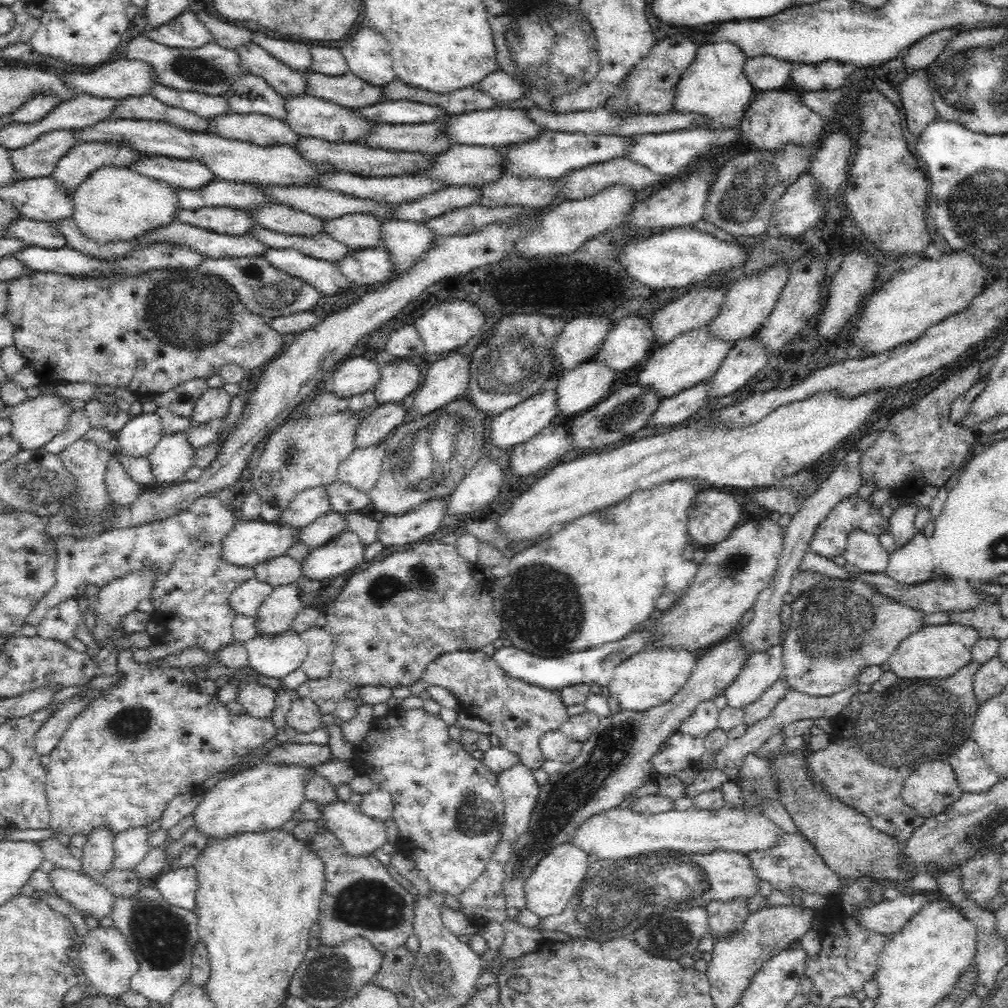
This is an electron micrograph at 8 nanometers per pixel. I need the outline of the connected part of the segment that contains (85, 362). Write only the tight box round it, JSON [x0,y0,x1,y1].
[3,269,284,394]

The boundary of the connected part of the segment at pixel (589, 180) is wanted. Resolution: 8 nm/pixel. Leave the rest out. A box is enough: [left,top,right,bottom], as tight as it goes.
[554,156,663,201]

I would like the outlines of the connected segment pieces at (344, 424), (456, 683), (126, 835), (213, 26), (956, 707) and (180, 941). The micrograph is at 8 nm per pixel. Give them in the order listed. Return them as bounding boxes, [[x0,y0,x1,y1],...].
[[250,410,361,510],[422,651,568,771],[113,827,150,872],[194,10,251,50],[806,662,981,846],[111,882,200,1005]]

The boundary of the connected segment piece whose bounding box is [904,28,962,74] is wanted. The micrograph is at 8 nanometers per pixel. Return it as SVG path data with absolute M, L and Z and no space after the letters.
M960 28L942 29L920 39L908 50L908 56L904 60L906 72L914 74L916 71L925 71L930 68L930 64L943 53L945 47L950 43L950 39L958 36L961 32Z

